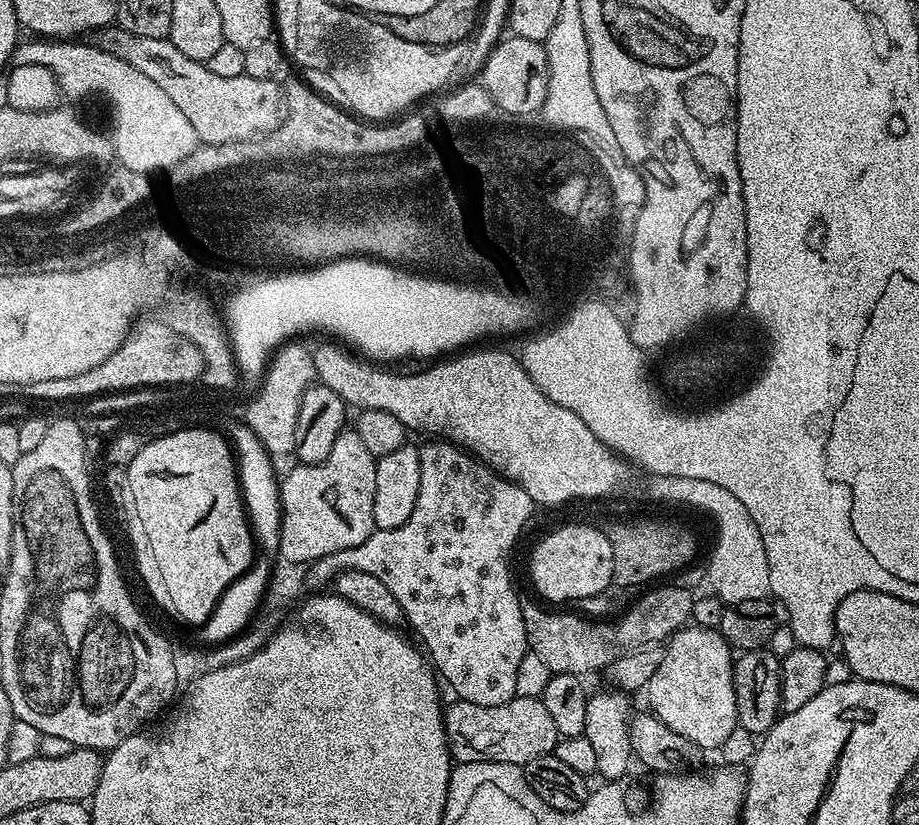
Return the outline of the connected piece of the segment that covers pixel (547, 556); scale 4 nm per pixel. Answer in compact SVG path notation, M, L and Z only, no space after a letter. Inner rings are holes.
M564 524L544 536L532 552L532 584L548 600L588 600L591 596L607 593L613 583L614 554L608 532L599 532L588 524Z

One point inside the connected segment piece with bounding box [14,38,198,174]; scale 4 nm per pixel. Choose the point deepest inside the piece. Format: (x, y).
(150, 134)

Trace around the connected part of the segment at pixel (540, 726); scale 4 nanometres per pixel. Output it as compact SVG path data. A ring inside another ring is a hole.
M515 696L510 702L496 707L480 706L461 699L454 700L454 703L445 707L444 730L448 738L448 751L453 761L459 764L490 761L524 767L534 758L551 755L560 739L545 704L539 700L539 697L533 696Z

